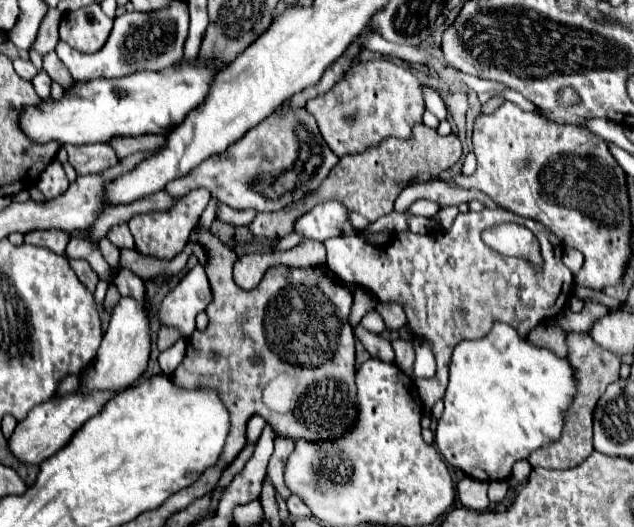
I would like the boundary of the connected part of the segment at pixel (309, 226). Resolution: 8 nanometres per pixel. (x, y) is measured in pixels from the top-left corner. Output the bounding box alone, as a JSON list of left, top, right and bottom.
[293,200,359,242]

